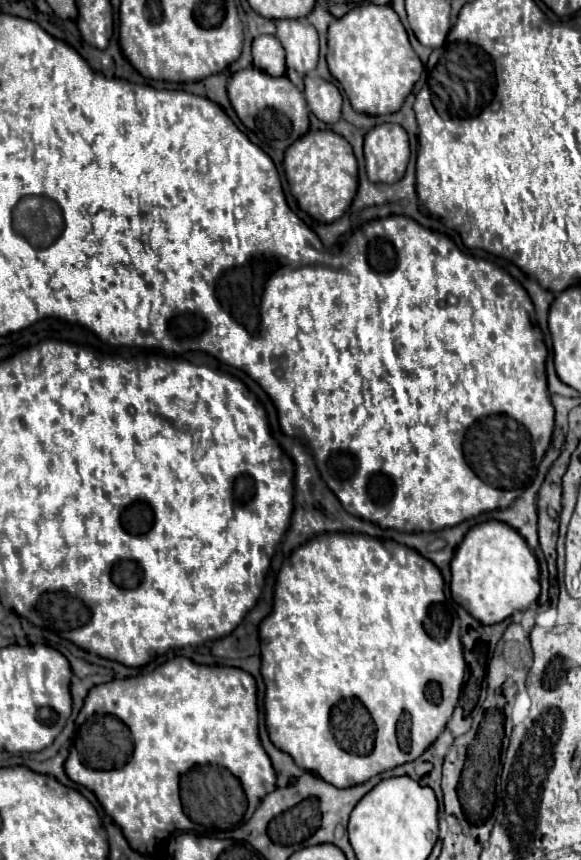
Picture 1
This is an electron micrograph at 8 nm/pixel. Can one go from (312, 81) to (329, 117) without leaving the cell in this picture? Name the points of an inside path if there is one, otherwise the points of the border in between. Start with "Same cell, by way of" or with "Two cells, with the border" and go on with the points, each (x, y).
Same cell, by way of (317, 106)

